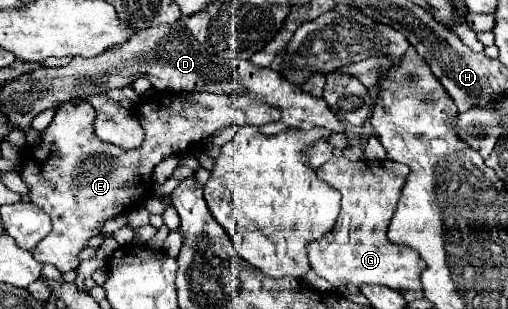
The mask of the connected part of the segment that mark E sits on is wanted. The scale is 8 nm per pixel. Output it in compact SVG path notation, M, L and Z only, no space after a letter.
M161 92L161 94L155 94L155 100L137 106L135 114L137 114L141 128L145 130L145 140L139 148L125 150L125 148L97 140L97 136L93 134L93 110L89 112L83 106L87 108L89 104L87 102L77 102L77 104L69 102L69 104L63 104L61 108L57 108L53 122L43 132L39 144L35 148L25 146L23 156L21 156L21 162L23 162L21 178L29 186L31 202L37 204L39 208L43 208L53 220L51 232L47 234L47 238L43 238L37 244L37 248L33 250L33 258L37 258L37 262L41 262L41 264L53 264L59 272L69 272L69 270L77 268L79 252L93 236L97 236L101 232L103 222L107 222L109 218L127 214L141 198L147 198L151 194L151 190L147 190L147 188L153 186L151 184L153 168L165 156L187 152L193 144L199 144L201 140L205 140L207 136L211 136L213 132L217 132L229 124L261 126L261 124L281 120L279 108L257 102L253 98L245 98L245 96L209 94L209 92L175 92L173 98L169 100L169 92Z

